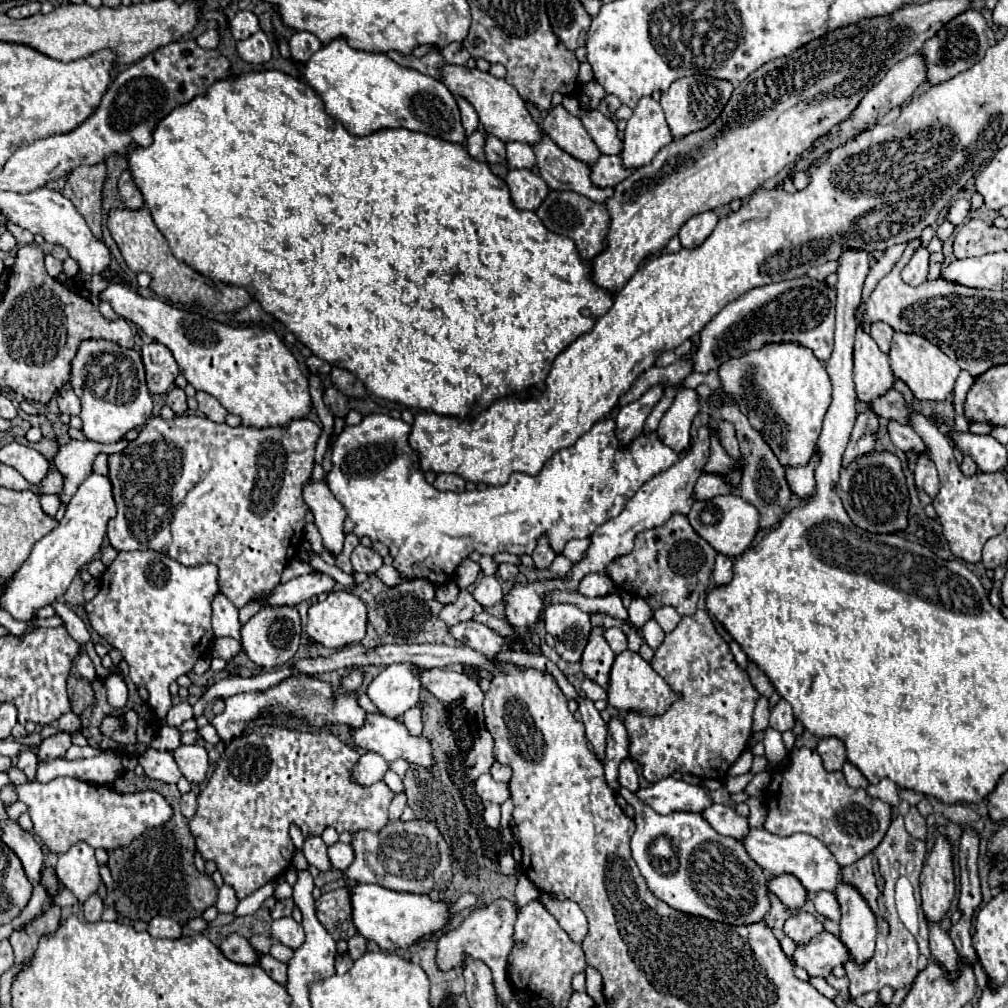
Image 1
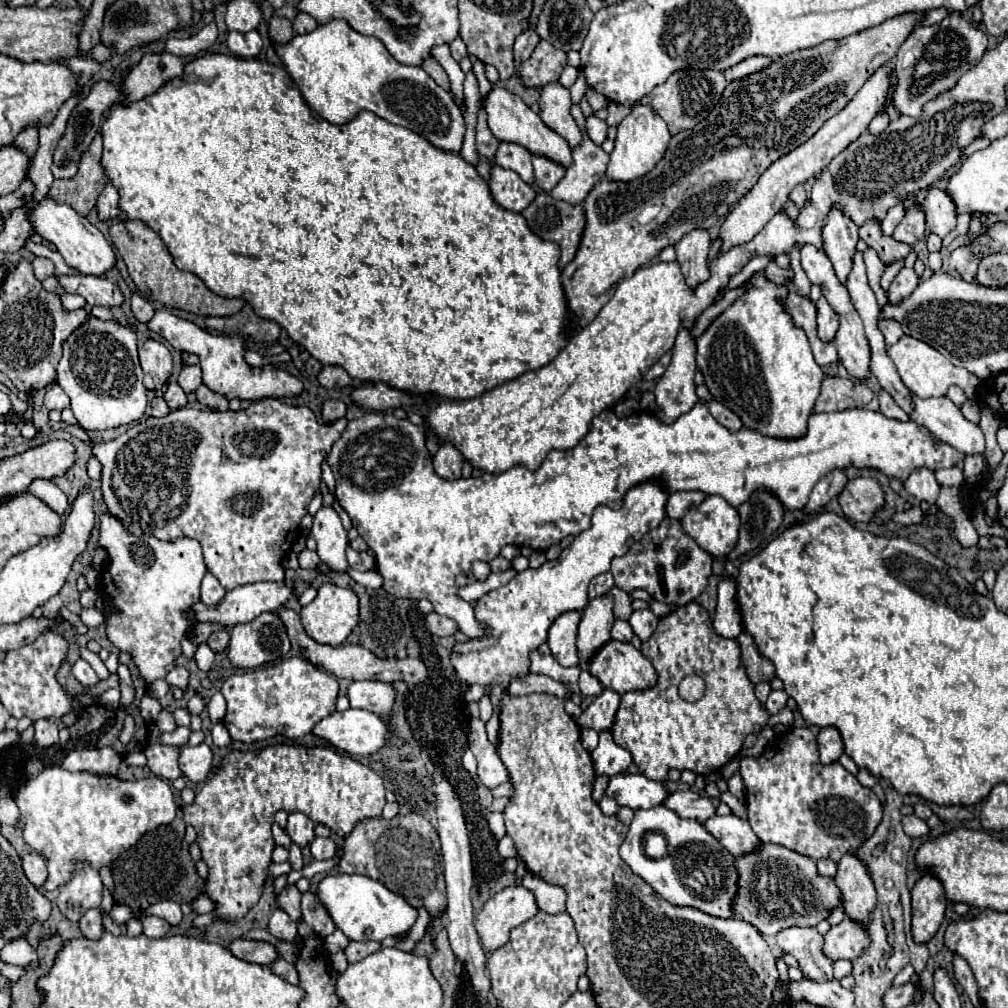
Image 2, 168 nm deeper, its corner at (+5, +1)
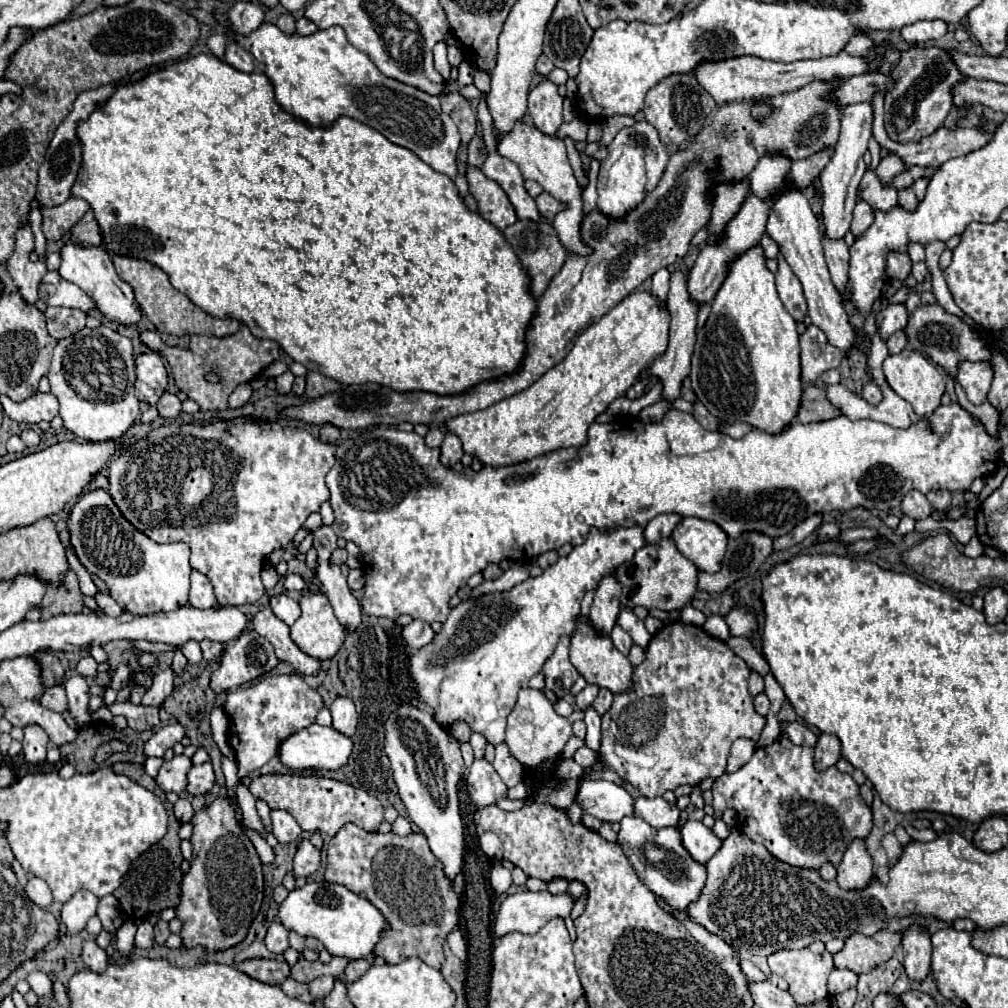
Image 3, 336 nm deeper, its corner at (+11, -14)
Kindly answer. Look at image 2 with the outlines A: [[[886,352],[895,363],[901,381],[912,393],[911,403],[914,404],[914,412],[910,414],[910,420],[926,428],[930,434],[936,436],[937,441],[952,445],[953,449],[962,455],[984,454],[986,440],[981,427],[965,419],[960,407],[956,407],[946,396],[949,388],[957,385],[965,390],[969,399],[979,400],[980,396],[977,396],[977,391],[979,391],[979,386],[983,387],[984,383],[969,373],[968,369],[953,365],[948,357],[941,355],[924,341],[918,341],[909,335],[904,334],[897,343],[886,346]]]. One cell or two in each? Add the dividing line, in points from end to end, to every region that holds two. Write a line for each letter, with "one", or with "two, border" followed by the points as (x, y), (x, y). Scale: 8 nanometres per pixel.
A: two, border (912, 395), (916, 394), (923, 398), (945, 396)

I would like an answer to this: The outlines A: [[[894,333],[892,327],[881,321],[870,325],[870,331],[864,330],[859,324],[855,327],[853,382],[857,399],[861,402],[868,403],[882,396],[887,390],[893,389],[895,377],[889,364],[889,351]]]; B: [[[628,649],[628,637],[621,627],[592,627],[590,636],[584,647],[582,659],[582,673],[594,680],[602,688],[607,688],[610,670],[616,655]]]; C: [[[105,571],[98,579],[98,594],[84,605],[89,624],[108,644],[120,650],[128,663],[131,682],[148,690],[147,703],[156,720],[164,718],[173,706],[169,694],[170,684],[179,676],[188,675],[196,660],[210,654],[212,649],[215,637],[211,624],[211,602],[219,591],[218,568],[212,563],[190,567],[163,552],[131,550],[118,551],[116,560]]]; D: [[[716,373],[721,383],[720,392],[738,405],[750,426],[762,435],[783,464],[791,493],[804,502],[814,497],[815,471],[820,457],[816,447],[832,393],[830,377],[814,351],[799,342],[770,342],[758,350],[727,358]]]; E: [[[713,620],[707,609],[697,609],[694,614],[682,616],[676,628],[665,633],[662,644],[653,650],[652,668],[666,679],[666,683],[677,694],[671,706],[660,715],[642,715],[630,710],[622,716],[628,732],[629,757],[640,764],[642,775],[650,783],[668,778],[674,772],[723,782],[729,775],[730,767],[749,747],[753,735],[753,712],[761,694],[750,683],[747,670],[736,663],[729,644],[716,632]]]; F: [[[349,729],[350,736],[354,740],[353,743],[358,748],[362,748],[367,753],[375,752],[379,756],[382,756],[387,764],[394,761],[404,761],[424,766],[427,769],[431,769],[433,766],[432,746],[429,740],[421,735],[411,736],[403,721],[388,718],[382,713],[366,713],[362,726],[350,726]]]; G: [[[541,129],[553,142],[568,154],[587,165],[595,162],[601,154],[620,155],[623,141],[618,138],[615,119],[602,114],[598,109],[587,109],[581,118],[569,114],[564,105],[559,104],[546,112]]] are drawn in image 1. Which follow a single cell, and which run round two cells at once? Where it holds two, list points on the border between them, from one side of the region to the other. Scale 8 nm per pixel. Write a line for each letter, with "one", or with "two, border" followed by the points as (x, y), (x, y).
A: two, border (869, 331), (875, 343), (888, 355)
B: two, border (605, 629), (604, 639), (617, 654)
C: one
D: two, border (815, 448), (803, 465), (787, 464), (783, 466)
E: one
F: one
G: two, border (581, 118), (583, 127), (601, 153)

